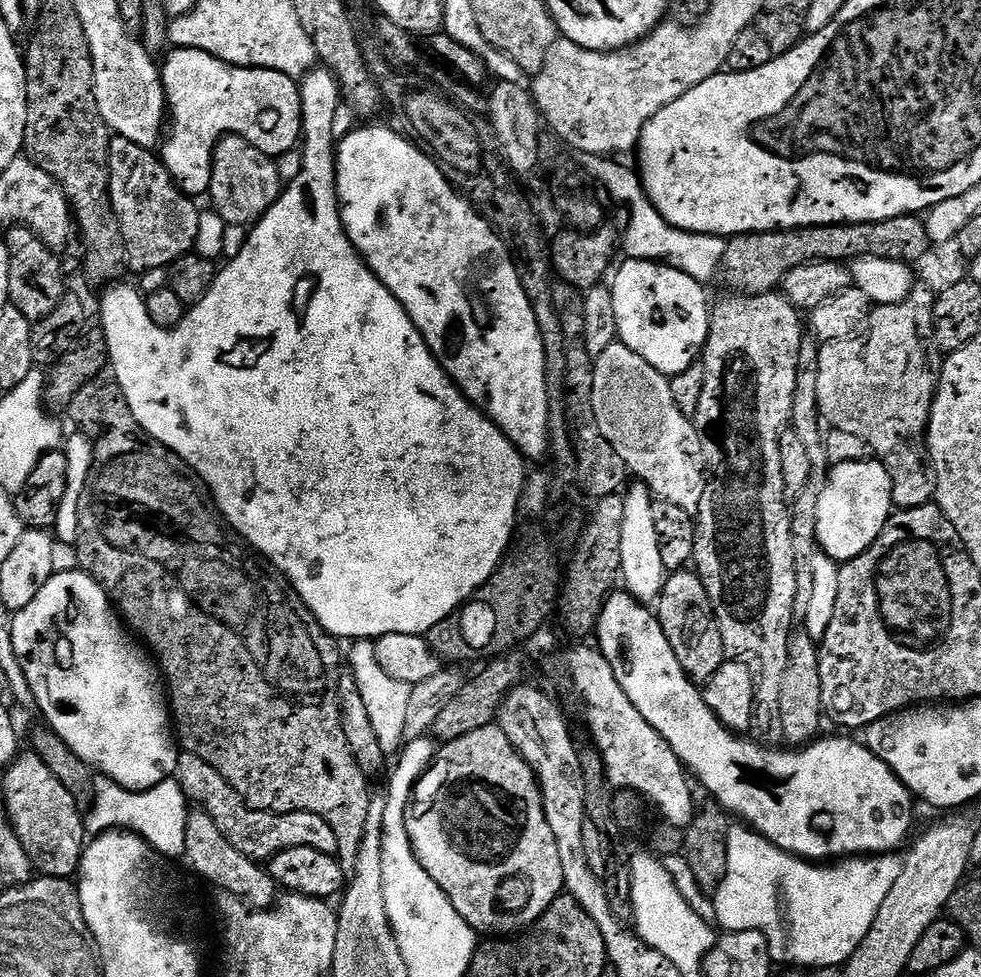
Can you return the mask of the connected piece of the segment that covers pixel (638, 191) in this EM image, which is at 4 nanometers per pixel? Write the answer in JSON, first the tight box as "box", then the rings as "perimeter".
{"box":[579,156,728,282],"perimeter":[[[602,156],[579,157],[579,167],[585,177],[605,197],[617,200],[622,207],[628,208],[628,229],[625,227],[622,232],[622,252],[629,260],[650,260],[668,265],[669,268],[677,268],[690,278],[701,282],[708,282],[713,275],[717,275],[720,269],[720,262],[726,252],[728,240],[722,236],[703,236],[697,232],[683,232],[680,228],[668,224],[656,213],[655,206],[649,202],[644,192],[644,183],[641,182],[635,167],[627,168],[619,164],[619,159],[605,158]]]}

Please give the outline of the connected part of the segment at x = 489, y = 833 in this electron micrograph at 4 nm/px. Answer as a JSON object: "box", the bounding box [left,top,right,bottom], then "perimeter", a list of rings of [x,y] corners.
{"box":[406,724,565,938],"perimeter":[[[496,724],[486,726],[482,730],[474,730],[474,734],[466,734],[454,742],[443,745],[437,751],[435,760],[428,767],[428,771],[421,776],[419,782],[416,783],[415,790],[412,792],[412,799],[408,805],[406,830],[422,870],[426,870],[426,874],[444,891],[446,898],[450,898],[454,910],[458,910],[460,917],[471,928],[475,928],[477,933],[493,932],[491,934],[493,937],[504,938],[509,934],[527,930],[556,901],[557,896],[565,891],[557,843],[554,840],[549,823],[546,822],[543,800],[540,797],[540,787],[536,783],[536,776],[532,772],[532,767],[518,754],[518,750],[512,745],[510,738],[506,738],[506,734]]]}

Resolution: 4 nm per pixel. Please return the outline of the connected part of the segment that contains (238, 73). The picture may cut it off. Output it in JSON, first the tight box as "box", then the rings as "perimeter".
{"box":[158,47,302,198],"perimeter":[[[173,47],[171,51],[160,68],[170,123],[158,155],[186,196],[200,198],[207,193],[212,154],[225,136],[246,138],[273,158],[285,156],[301,143],[302,98],[293,77],[269,68],[240,68],[193,48]]]}

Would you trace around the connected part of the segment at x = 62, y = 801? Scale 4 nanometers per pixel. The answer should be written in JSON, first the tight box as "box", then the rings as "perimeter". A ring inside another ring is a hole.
{"box":[2,750,86,877],"perimeter":[[[31,750],[21,751],[7,765],[4,776],[2,786],[8,799],[8,817],[14,826],[14,834],[18,834],[18,842],[22,842],[26,854],[30,854],[33,869],[40,876],[75,877],[86,847],[81,805],[77,804],[70,790],[54,778],[50,766]]]}

